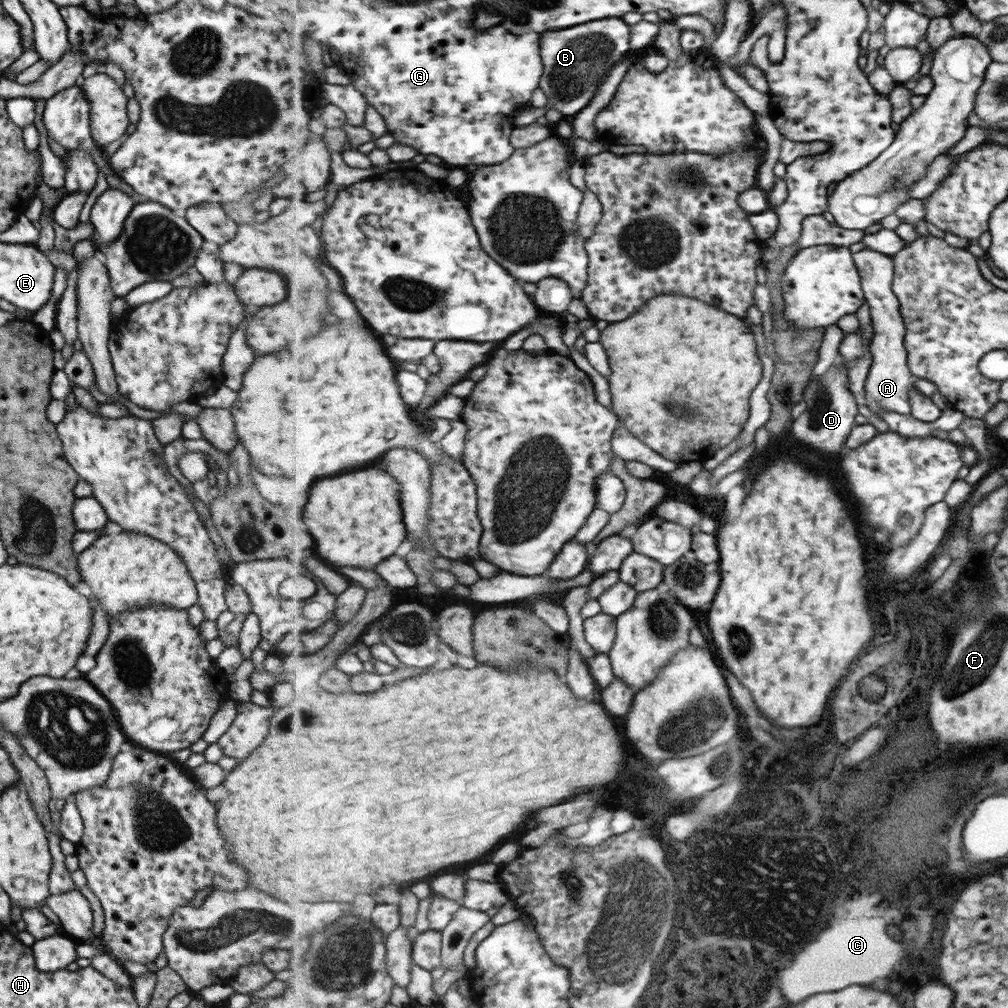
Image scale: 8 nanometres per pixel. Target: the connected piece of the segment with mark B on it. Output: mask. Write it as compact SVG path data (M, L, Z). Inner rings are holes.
M613 17L605 18L603 22L587 22L583 26L546 32L542 37L544 73L539 85L545 90L546 105L517 114L513 118L514 124L517 127L529 126L551 108L558 110L563 117L579 114L593 100L599 84L604 82L619 60L625 58L627 50L631 50L631 30L632 26L622 18Z

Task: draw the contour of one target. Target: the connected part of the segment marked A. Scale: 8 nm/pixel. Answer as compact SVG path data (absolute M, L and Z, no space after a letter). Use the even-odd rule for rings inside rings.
M865 248L854 254L854 262L858 266L859 273L862 274L862 287L866 294L874 329L874 337L870 344L873 361L865 381L867 406L879 418L882 418L883 411L911 415L909 387L915 384L916 379L908 365L908 350L904 343L906 324L900 311L900 301L893 290L894 257Z

